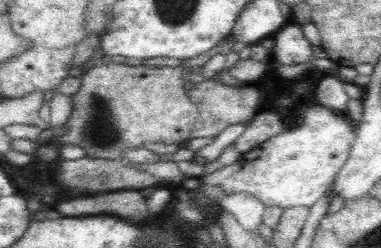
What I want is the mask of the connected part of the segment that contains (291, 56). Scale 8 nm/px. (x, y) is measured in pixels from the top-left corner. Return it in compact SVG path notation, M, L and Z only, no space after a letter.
M295 21L287 23L273 35L274 46L271 58L284 65L298 63L313 63L318 65L318 58L312 54L312 44L302 34L300 26Z

